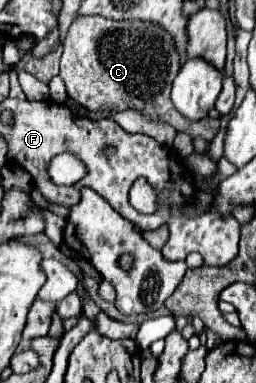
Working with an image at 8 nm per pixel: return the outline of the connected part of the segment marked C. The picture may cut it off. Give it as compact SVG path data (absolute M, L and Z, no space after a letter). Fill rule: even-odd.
M76 16L62 46L64 54L60 60L60 78L66 84L68 96L80 106L88 106L90 112L112 114L134 108L156 122L166 122L178 132L186 132L192 138L200 136L206 142L210 142L220 130L218 118L190 122L188 130L188 120L174 108L170 100L170 86L180 68L178 54L172 36L160 26L138 20L116 22L100 16Z

